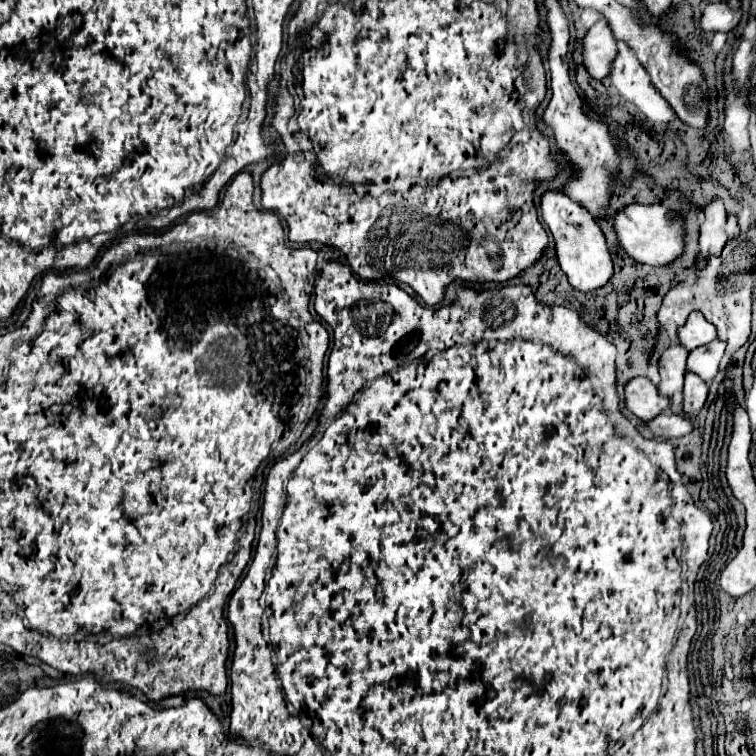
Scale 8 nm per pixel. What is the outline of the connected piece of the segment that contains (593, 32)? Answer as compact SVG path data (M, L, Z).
M598 20L582 38L582 64L592 78L608 76L608 66L616 56L616 42L606 24Z

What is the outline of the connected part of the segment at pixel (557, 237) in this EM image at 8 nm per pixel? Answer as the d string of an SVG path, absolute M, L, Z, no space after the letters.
M548 190L542 194L540 210L544 222L548 224L554 236L556 258L560 262L560 268L568 276L570 284L580 292L592 292L604 286L612 276L612 258L604 234L596 220L592 220L592 216L588 214L588 210L558 190Z

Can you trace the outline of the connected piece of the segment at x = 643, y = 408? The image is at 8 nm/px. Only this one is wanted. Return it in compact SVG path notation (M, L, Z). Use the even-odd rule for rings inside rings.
M638 376L626 382L624 404L636 418L648 420L652 416L658 416L670 404L670 400L660 396L656 392L656 386L648 378Z

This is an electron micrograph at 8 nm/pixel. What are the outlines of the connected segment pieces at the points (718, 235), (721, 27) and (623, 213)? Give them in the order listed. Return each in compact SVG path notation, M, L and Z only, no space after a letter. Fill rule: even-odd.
M720 200L704 208L704 224L700 226L700 254L718 256L726 244L726 212Z
M708 4L700 16L702 32L730 32L740 22L740 12L732 12L728 4Z
M628 204L622 210L618 210L612 220L620 248L636 262L644 262L650 266L664 266L674 262L684 250L684 240L682 240L684 228L680 220L674 216L672 210L660 204L652 204L652 206Z

